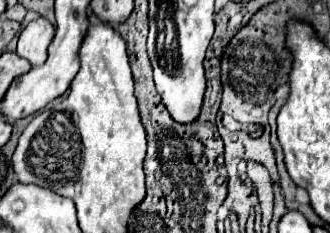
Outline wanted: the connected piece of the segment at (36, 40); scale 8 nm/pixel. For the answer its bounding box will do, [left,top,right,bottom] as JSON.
[17,18,53,66]

